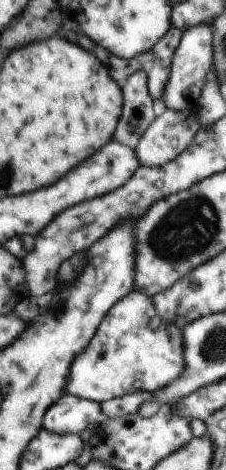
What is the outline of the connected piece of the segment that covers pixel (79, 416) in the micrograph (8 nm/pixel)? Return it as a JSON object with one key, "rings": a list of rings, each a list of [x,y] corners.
{"rings":[[[66,395],[48,409],[43,428],[55,434],[81,434],[102,417],[101,404],[77,395]]]}

